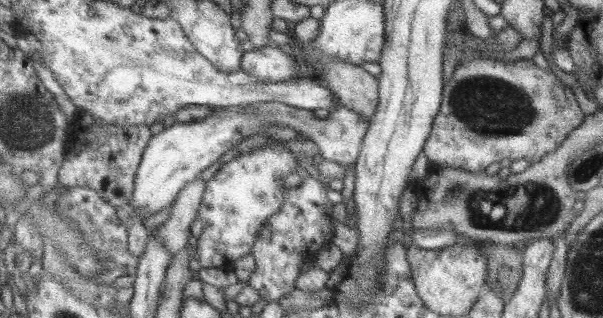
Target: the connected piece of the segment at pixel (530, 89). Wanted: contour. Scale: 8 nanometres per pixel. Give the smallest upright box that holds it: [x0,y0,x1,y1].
[423,56,585,172]

